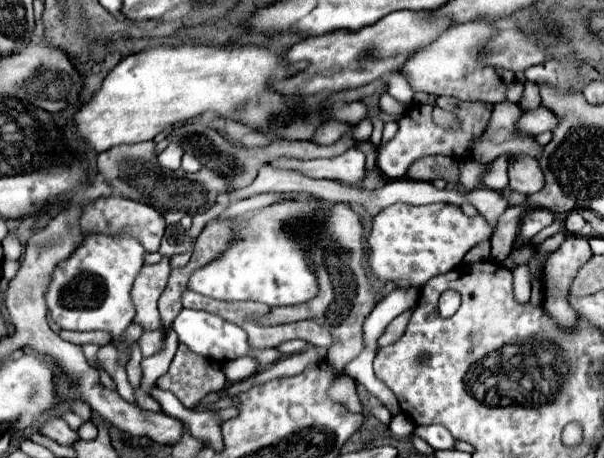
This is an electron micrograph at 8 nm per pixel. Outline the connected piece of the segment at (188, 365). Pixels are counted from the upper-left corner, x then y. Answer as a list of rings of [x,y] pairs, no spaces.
[[[185,345],[177,347],[169,371],[163,375],[163,379],[157,379],[157,385],[161,389],[169,389],[185,407],[193,407],[205,397],[203,383],[207,395],[221,391],[227,385],[227,379],[219,367],[209,363],[205,357],[195,355]]]

